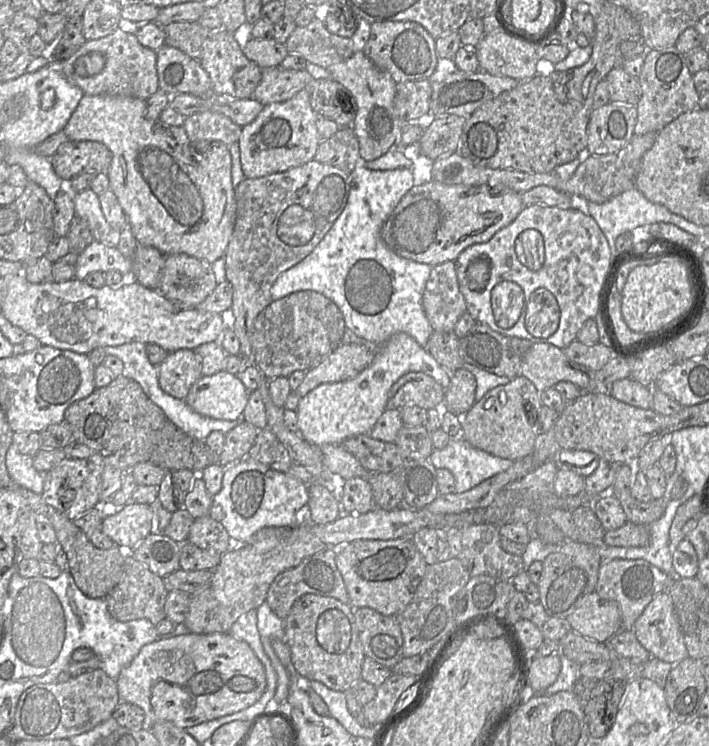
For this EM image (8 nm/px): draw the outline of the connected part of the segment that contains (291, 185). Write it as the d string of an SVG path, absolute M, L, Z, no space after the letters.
M315 159L284 172L261 178L245 178L235 188L236 222L225 253L226 276L233 288L228 327L240 341L240 355L252 361L250 336L254 321L271 302L271 288L280 274L305 259L324 238L347 205L351 191L350 172Z

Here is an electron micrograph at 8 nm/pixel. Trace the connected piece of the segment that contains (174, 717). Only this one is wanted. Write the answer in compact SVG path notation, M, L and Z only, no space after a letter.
M188 633L146 644L121 670L116 683L120 701L140 707L146 721L167 721L186 729L239 712L256 703L266 689L266 674L263 664L247 642L233 638L229 633Z

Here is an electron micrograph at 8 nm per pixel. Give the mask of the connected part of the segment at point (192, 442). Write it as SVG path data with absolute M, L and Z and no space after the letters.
M123 375L107 386L96 388L88 397L72 403L65 411L64 421L70 425L73 439L93 451L89 459L96 464L130 471L136 464L149 463L166 471L189 470L198 474L219 463L219 453L206 446L204 441L198 441L184 433L151 401L135 380Z

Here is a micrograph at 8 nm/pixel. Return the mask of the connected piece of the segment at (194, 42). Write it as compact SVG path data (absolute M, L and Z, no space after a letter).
M173 22L162 28L166 45L181 50L193 59L200 60L202 46L209 31L199 22Z

